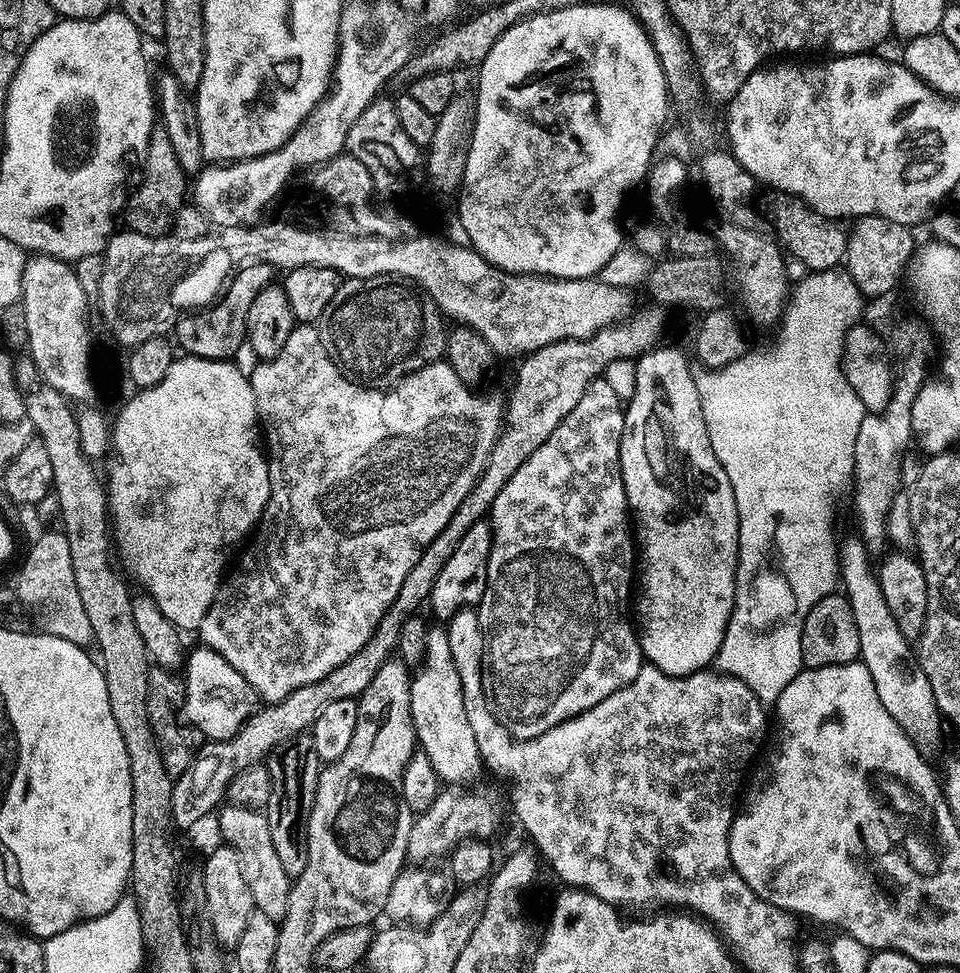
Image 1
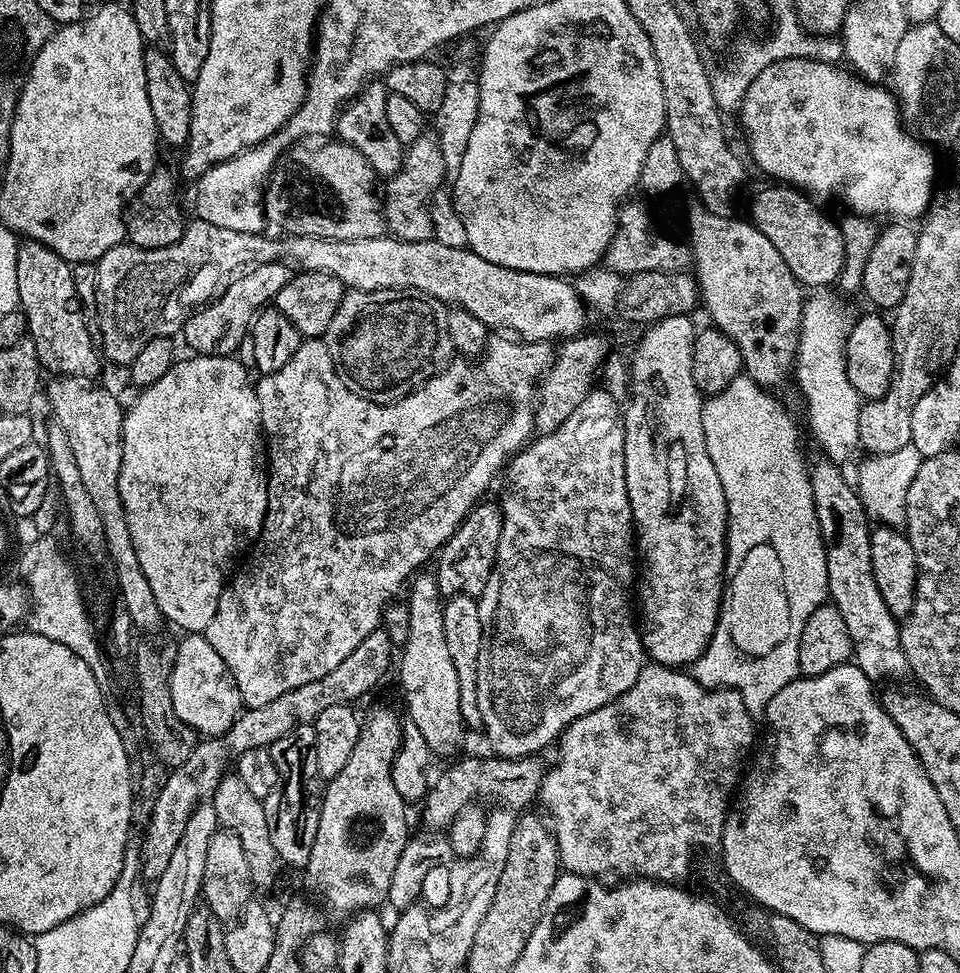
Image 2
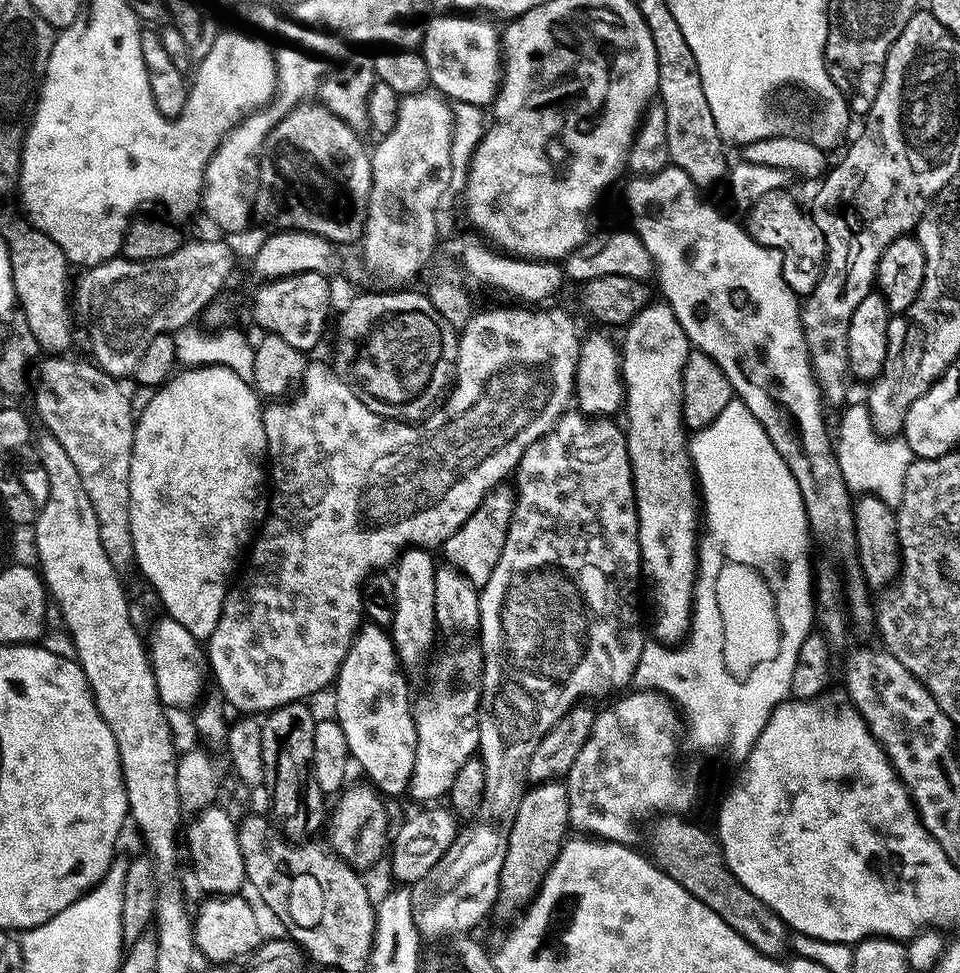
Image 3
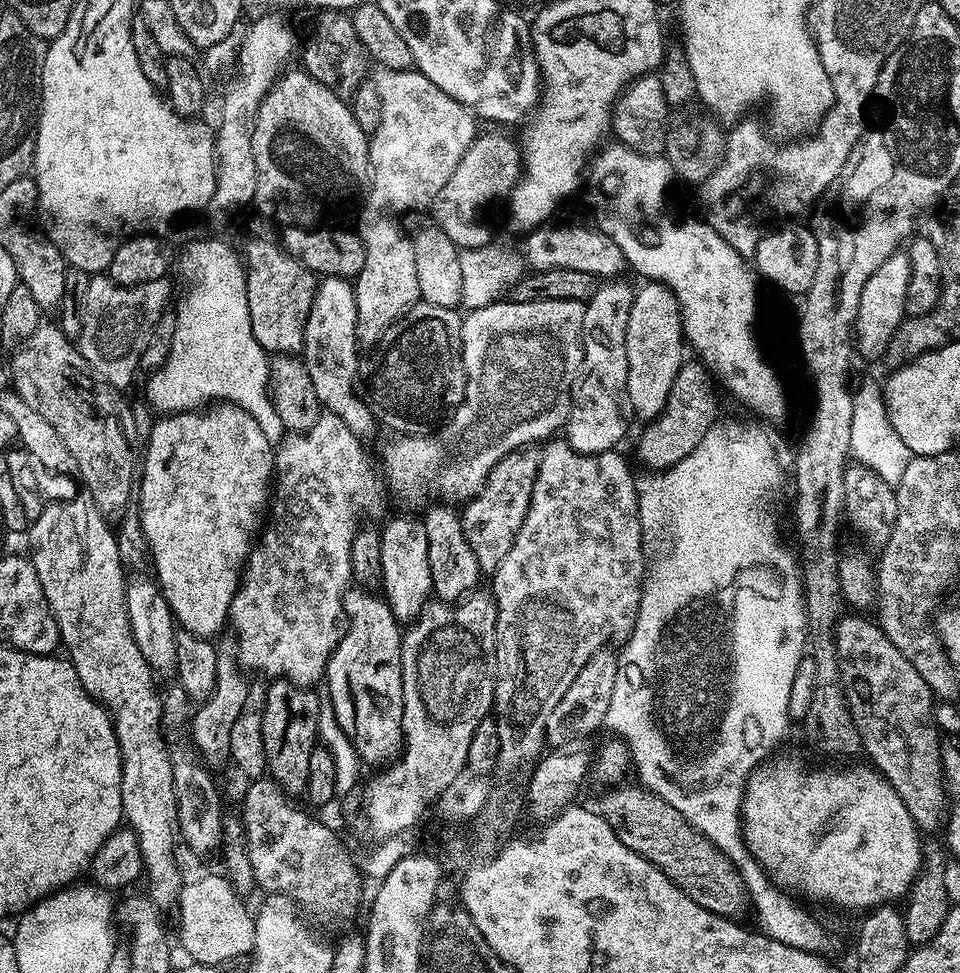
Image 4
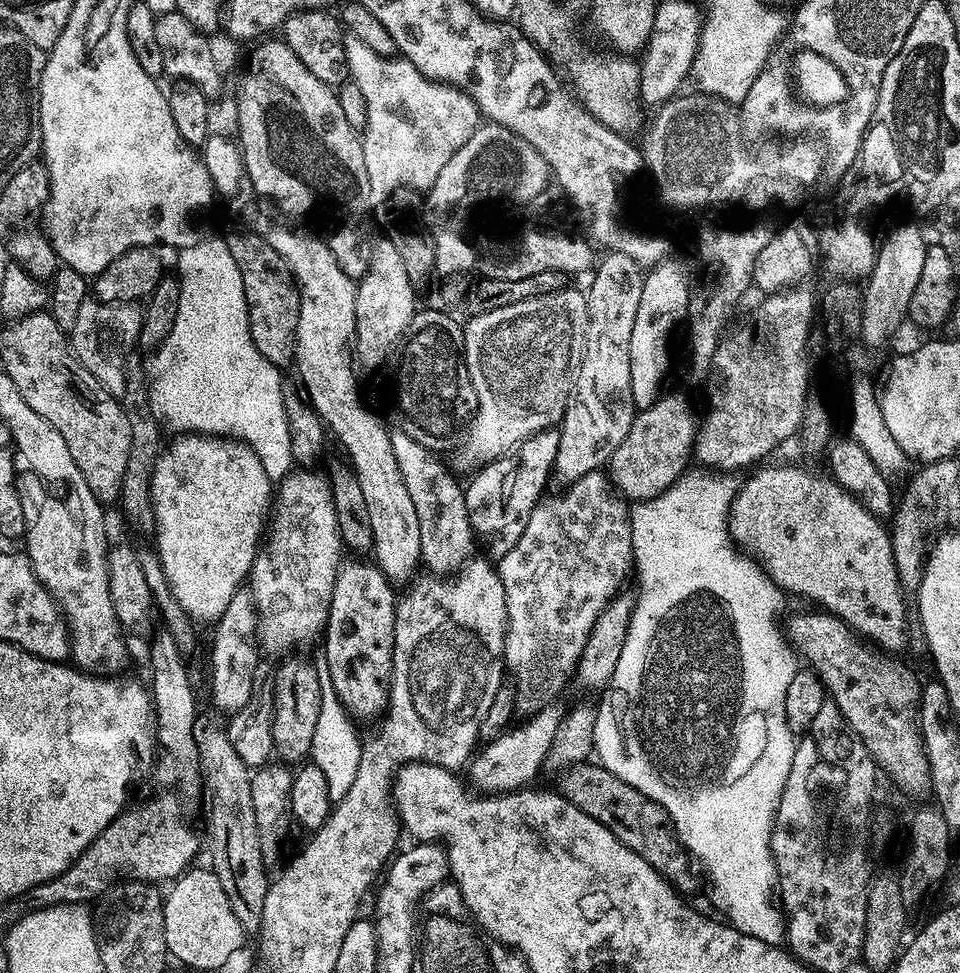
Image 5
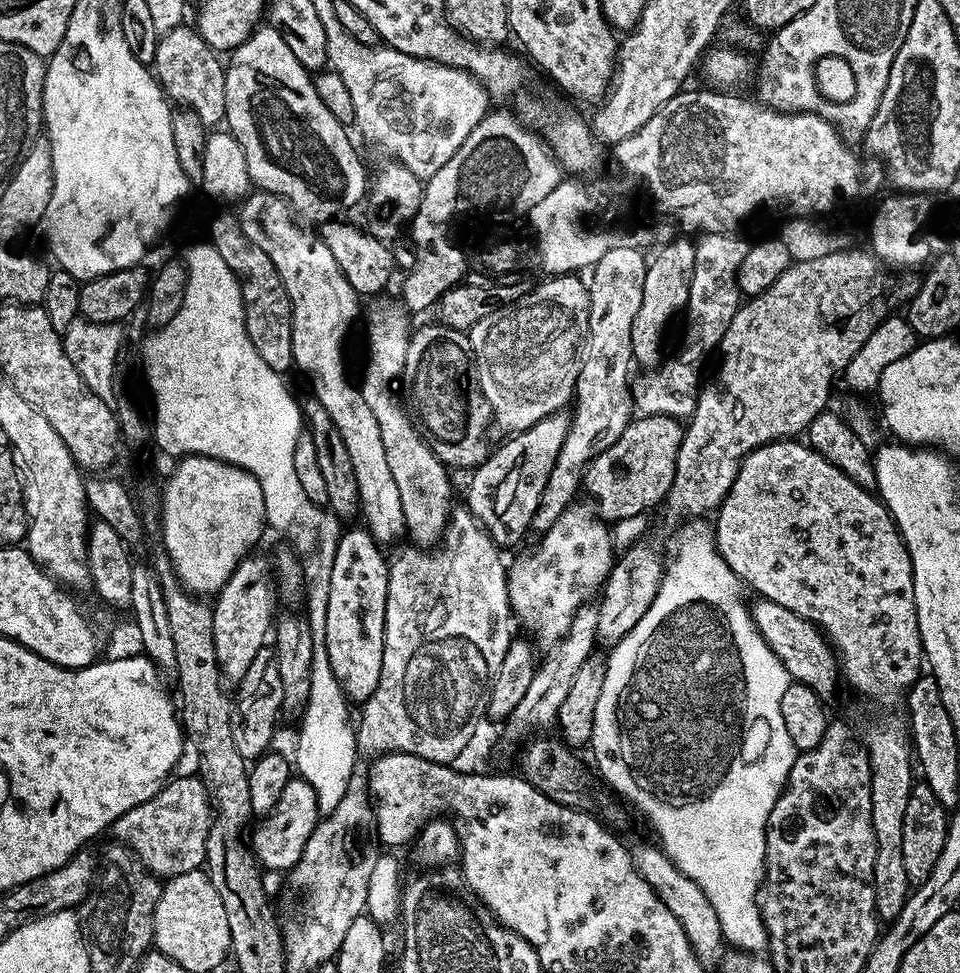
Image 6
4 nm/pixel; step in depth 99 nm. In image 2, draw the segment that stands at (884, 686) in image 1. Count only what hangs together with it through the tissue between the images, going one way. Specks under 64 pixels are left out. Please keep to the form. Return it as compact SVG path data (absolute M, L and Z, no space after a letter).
M827 458L810 468L812 477L812 497L814 498L814 510L818 518L820 533L824 539L826 550L826 574L828 575L828 594L831 603L836 605L838 614L846 621L846 630L850 630L850 642L852 643L852 655L854 662L868 675L873 682L890 680L886 682L903 681L903 676L909 675L906 654L902 650L902 638L900 637L900 624L897 617L890 614L890 606L882 602L882 594L878 590L878 582L874 582L874 566L870 562L870 519L863 508L857 489L846 477L840 473L841 465Z

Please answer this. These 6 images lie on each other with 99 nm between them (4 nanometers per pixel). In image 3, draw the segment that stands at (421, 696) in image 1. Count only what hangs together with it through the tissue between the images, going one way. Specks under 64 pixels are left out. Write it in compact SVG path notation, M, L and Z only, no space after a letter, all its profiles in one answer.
M406 548L397 556L394 571L391 573L396 605L390 635L401 664L408 670L425 667L429 659L428 651L431 650L436 636L438 637L434 618L434 574L438 561L432 556L435 555L426 548Z

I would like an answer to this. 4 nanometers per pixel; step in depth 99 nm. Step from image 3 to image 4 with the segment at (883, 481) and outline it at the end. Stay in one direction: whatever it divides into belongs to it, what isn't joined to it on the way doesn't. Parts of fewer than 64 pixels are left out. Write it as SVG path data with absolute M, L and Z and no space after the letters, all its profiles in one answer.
M866 379L852 395L853 417L850 424L851 457L878 474L887 485L896 487L902 480L903 471L912 457L906 442L899 437L888 418L888 410L883 400L883 389L880 382Z

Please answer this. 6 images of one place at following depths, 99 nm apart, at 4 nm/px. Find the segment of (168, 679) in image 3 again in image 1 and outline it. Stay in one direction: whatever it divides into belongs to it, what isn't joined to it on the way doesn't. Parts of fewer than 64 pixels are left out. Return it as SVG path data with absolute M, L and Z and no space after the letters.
M199 646L187 653L186 673L183 677L185 686L185 704L183 719L193 728L200 731L201 737L209 741L228 740L234 738L239 730L258 709L258 697L255 690L226 662L226 658L218 655L213 648Z

